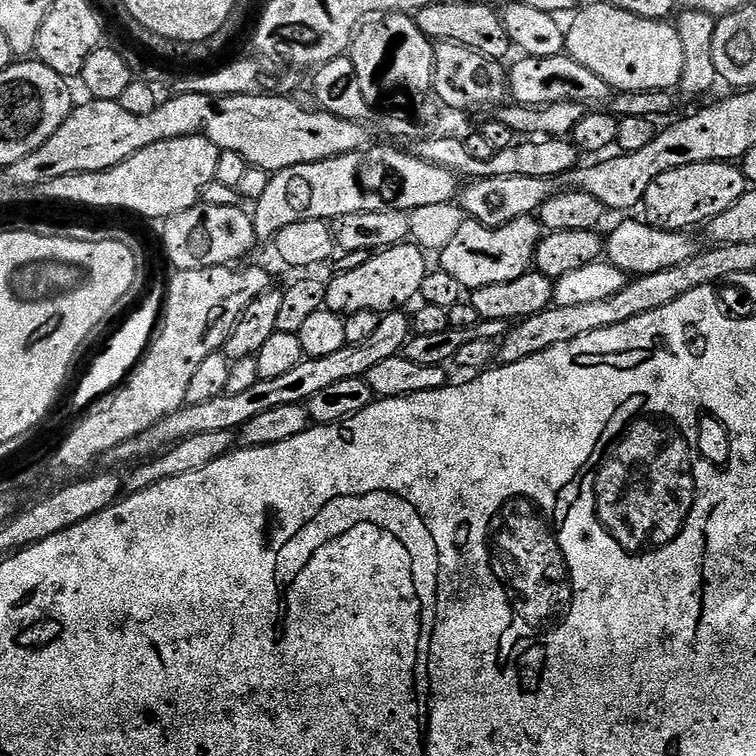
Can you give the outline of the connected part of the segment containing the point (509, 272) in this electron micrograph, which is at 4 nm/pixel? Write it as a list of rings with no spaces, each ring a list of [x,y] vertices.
[[[523,216],[506,226],[491,228],[466,218],[454,239],[438,253],[439,271],[451,274],[466,290],[494,286],[498,282],[514,282],[533,267],[536,247],[542,239],[539,219]]]

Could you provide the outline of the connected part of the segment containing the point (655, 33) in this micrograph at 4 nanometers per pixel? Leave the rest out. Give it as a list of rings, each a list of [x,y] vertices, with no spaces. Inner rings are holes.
[[[607,2],[592,4],[589,8],[581,7],[571,17],[572,25],[566,28],[566,52],[573,56],[586,70],[594,70],[598,78],[608,84],[609,89],[616,92],[649,92],[650,90],[672,90],[682,78],[682,42],[678,38],[675,27],[662,20],[647,20],[634,14],[626,14],[626,10],[618,10]]]

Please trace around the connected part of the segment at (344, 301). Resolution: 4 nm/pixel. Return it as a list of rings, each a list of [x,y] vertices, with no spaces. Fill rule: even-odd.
[[[405,242],[377,251],[369,255],[367,262],[345,273],[336,272],[333,280],[327,281],[326,307],[330,312],[337,312],[345,317],[350,314],[358,314],[358,310],[370,310],[371,312],[386,313],[403,309],[404,304],[414,301],[420,295],[422,278],[430,270],[429,257],[423,248],[418,245]]]

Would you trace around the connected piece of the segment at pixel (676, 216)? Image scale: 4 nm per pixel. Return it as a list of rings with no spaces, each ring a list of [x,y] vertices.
[[[715,160],[694,166],[678,166],[678,170],[666,170],[650,182],[642,205],[642,216],[651,228],[663,232],[692,230],[695,224],[707,225],[718,214],[730,210],[746,191],[744,173],[735,163]]]

